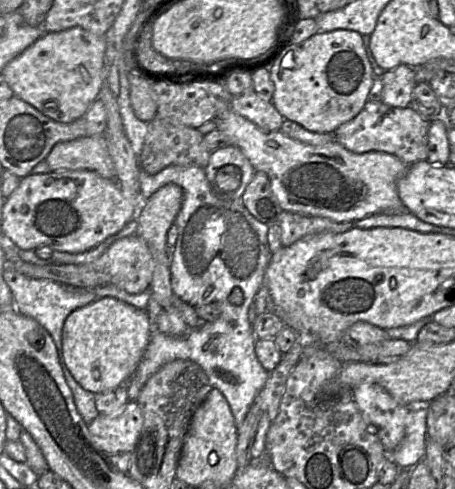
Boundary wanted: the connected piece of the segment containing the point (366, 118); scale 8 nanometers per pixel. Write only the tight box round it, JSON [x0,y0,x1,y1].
[334,100,430,165]

